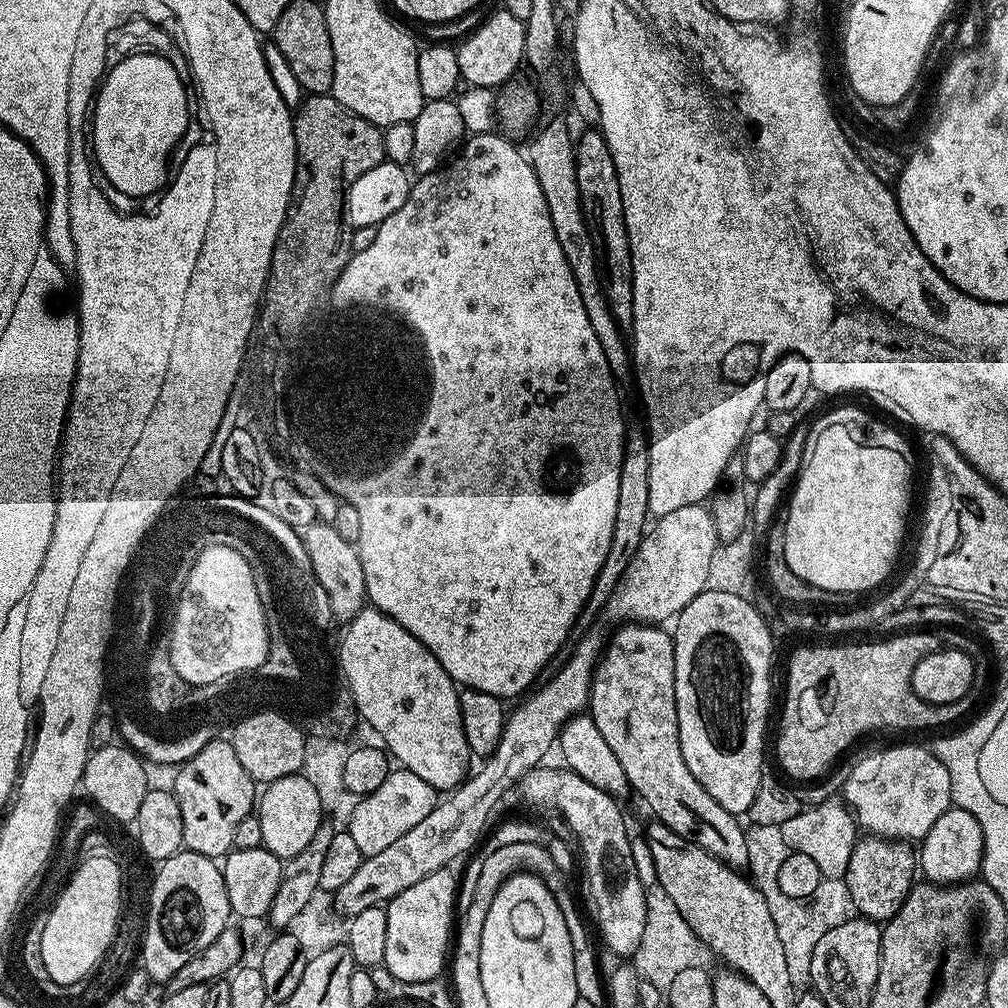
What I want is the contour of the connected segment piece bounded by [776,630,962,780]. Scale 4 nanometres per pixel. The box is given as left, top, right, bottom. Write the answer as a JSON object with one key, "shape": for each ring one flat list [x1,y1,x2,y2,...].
{"shape":[[908,630,903,634,892,634,896,636,890,637,889,640,880,640,877,644,840,644,837,648,798,649,788,664,788,697,784,700,784,717,780,720,780,733,776,736,776,756,780,759,781,770,785,772,783,775,793,776,796,780,812,780,815,776,822,775,859,736,864,736,867,732,880,732,883,728,936,728,939,724,954,723,962,710,960,704,928,704,925,700,920,700,912,689,914,666,922,662,922,658,926,658,931,652,937,651,938,648,935,638,928,632,931,631]]}

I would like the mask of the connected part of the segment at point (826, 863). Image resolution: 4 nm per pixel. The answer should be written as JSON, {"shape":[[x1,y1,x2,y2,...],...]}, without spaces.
{"shape":[[843,799,840,800,824,800,813,808,805,807,798,814,794,814,790,822,781,824,778,829,779,839,784,840,791,851,806,854,806,858,814,858,821,877,827,879,847,877,850,854,858,839,856,818,849,805]]}

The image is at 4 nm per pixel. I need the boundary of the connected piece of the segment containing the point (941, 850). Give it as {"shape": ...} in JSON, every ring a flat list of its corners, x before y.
{"shape":[[946,809,942,818,930,826,918,848,918,868,925,881,937,886,955,886,965,883,981,871,984,862,984,835,982,826,966,810]]}

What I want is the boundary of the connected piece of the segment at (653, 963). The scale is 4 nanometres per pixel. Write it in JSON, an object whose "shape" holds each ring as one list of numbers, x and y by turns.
{"shape":[[640,865,638,876,644,884,647,894,646,926,643,927,642,938,631,957,631,965,637,972,641,983,658,992,666,992,674,977,686,969,707,969,714,961,712,949,692,929,689,919,677,906,676,900,670,898,657,878,653,866]]}

